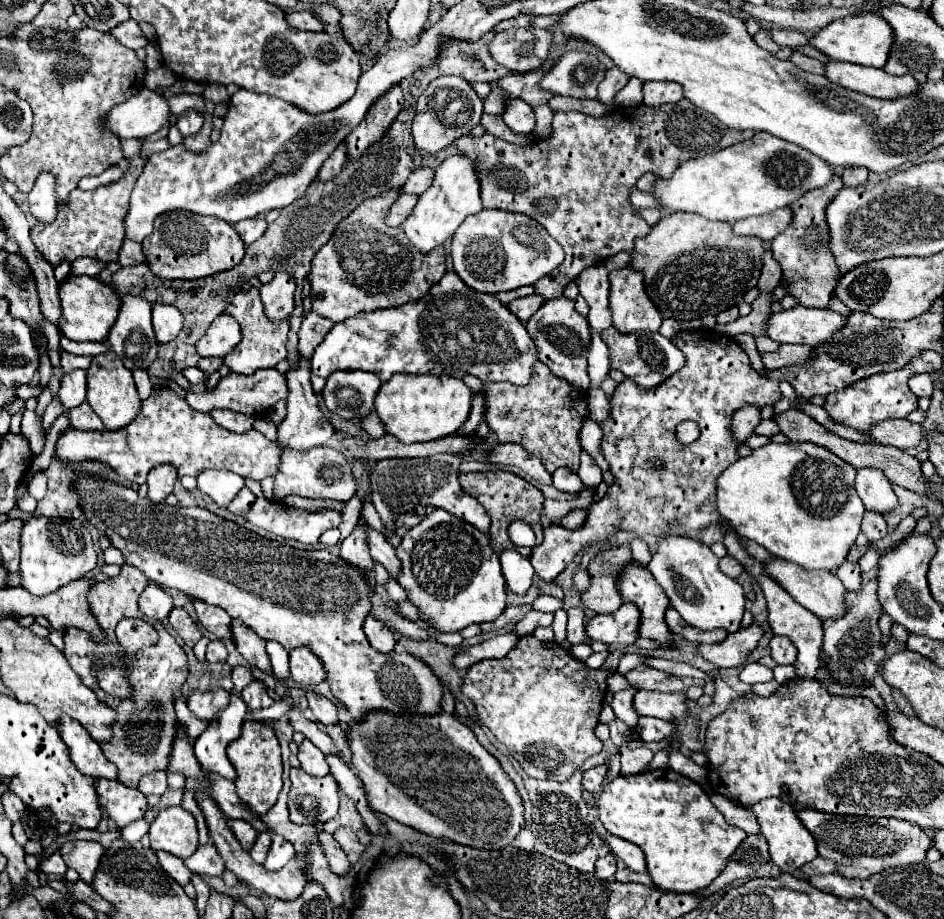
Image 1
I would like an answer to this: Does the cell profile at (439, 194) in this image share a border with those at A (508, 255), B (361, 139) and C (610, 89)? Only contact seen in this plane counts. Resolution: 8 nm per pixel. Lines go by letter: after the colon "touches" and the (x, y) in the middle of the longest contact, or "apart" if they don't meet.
A: touches (463, 221)
B: apart
C: apart

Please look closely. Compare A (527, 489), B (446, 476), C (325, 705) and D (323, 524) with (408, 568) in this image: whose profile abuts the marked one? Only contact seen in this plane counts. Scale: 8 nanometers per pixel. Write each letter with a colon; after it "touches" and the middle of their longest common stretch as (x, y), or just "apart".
A: touches (491, 545)
B: touches (463, 520)
C: apart
D: apart

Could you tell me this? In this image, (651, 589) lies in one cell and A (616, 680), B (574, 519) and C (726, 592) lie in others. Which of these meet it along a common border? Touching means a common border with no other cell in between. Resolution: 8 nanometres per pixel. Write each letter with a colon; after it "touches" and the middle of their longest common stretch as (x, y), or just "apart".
A: apart
B: apart
C: touches (659, 584)

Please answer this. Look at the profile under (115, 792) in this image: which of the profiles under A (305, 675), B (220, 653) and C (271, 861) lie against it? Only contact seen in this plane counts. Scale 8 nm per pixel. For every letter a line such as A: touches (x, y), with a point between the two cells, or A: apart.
A: apart
B: apart
C: apart

